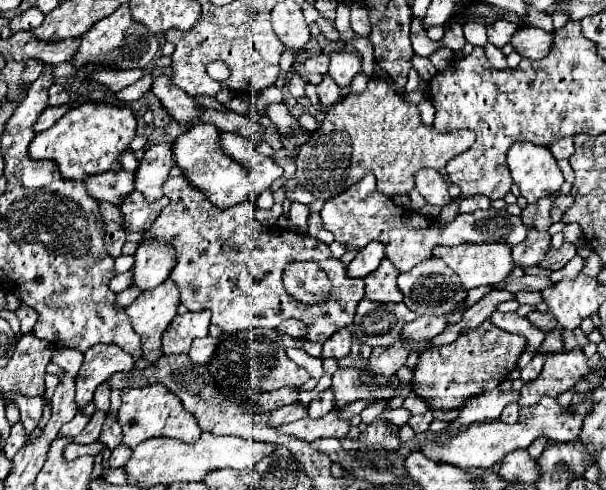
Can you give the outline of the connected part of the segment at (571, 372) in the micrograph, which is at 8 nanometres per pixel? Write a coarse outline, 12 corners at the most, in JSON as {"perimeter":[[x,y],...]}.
{"perimeter":[[581,348],[549,354],[523,384],[519,406],[571,390],[589,374]]}

